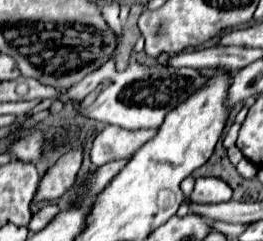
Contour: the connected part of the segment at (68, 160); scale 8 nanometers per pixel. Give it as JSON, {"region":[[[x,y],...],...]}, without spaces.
{"region":[[[77,147],[69,153],[65,153],[63,157],[59,157],[59,161],[43,175],[41,185],[39,185],[39,193],[35,195],[33,203],[63,197],[75,183],[77,171],[81,167],[81,159],[83,159],[83,149],[81,147]]]}

